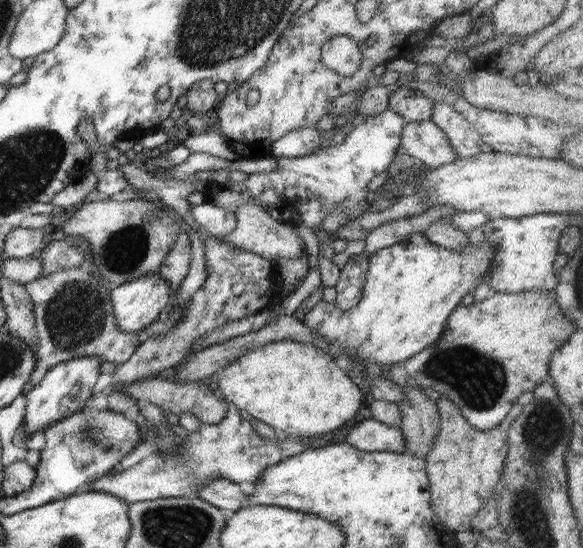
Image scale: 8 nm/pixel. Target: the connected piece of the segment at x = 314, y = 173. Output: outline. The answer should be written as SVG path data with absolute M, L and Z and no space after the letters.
M386 108L378 115L355 123L341 144L320 147L304 157L276 158L279 165L276 169L250 174L240 182L227 180L223 184L207 179L207 187L202 191L205 201L230 212L235 212L239 205L258 204L272 219L293 225L300 219L304 227L314 232L323 229L327 211L345 207L345 223L348 223L368 211L370 180L393 164L401 151L401 135L406 124L401 115Z

